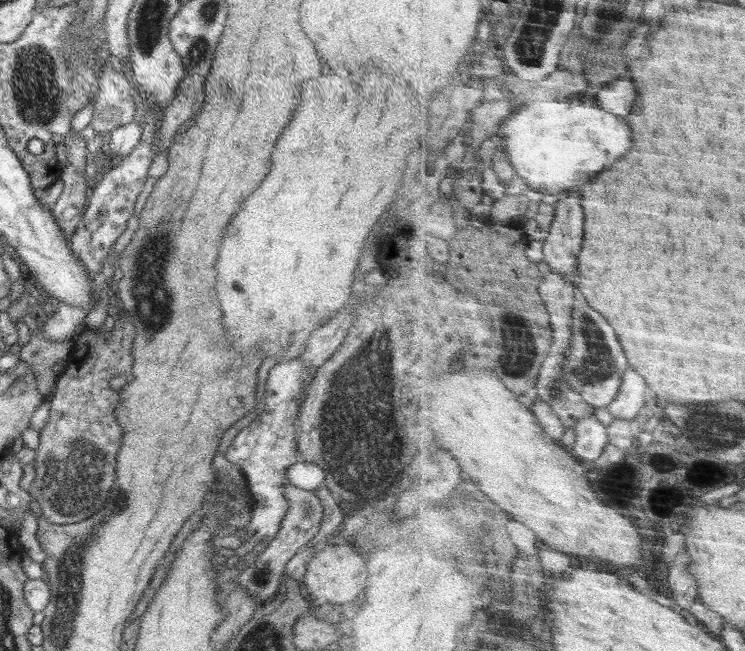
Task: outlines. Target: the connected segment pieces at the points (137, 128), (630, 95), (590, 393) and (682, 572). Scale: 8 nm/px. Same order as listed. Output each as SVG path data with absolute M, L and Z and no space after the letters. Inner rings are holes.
M137 120L114 129L110 134L110 144L106 144L104 148L107 167L130 154L139 143L142 133L142 126Z
M626 75L622 79L606 84L597 97L604 110L620 114L620 116L630 116L638 96L640 92L638 92L636 81Z
M578 306L574 314L574 346L564 362L562 375L566 381L584 395L584 399L596 408L608 408L619 397L624 382L624 374L632 368L627 352L622 348L622 342L616 330L608 324L608 320L588 306Z
M688 552L678 554L678 558L672 560L667 578L674 593L673 600L678 600L684 608L694 606L694 602L701 598L699 580L694 574L690 574L690 570L688 570L690 562L692 562L692 558L690 558Z

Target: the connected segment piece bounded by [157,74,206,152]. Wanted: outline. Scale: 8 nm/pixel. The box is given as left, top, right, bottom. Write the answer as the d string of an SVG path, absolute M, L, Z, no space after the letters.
M187 74L178 83L178 90L172 102L161 112L158 134L161 141L158 152L169 151L173 138L183 129L186 120L200 114L204 104L204 82L202 75Z

